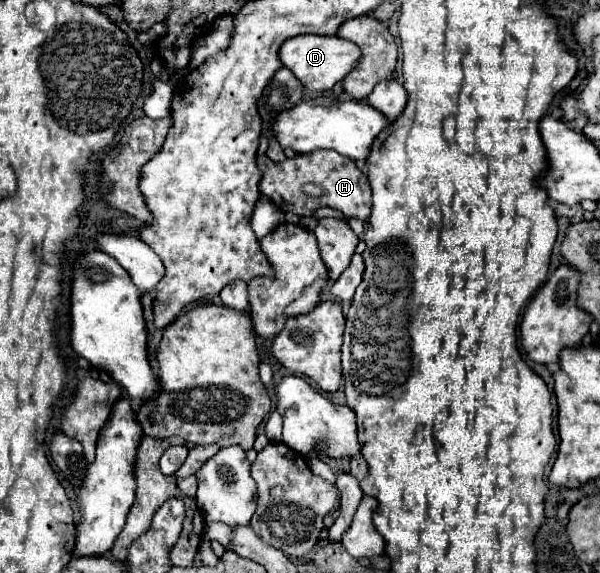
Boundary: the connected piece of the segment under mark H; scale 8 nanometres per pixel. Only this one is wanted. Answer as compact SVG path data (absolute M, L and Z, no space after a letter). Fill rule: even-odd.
M313 151L313 153L305 153L305 155L295 155L293 159L285 159L283 163L277 163L277 165L271 163L265 155L261 155L261 157L257 157L257 167L259 167L259 171L263 173L261 183L259 183L261 193L267 195L281 211L293 211L293 213L297 213L297 215L311 215L317 207L333 207L333 209L341 211L347 219L357 217L357 219L363 221L363 223L365 223L365 221L369 219L369 215L371 215L372 191L369 186L369 181L367 181L367 175L363 175L363 171L355 165L353 159L343 157L343 155L335 153L335 151ZM309 183L317 185L317 187L323 191L323 195L321 195L321 197L309 197L309 195L303 191L303 187L309 185Z

